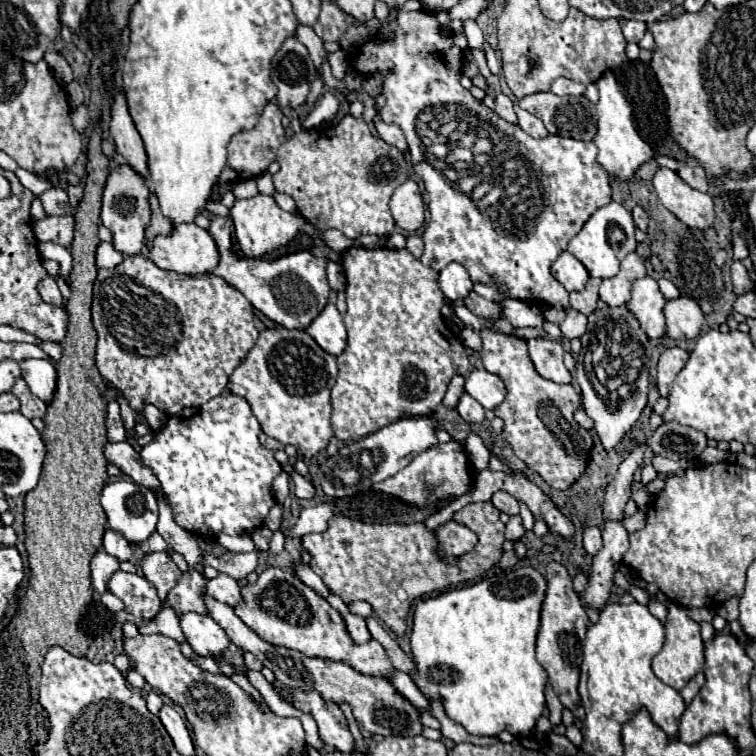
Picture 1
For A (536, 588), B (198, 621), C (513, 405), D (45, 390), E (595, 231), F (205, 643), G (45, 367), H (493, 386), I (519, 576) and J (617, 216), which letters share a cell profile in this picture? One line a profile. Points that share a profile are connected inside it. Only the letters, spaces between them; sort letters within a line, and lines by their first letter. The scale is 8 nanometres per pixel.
A I
B F
C
D G
E J
H

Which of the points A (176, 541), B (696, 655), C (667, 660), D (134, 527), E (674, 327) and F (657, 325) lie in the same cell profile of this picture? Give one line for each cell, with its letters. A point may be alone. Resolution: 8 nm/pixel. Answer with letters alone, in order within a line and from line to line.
A
B C
D
E
F

